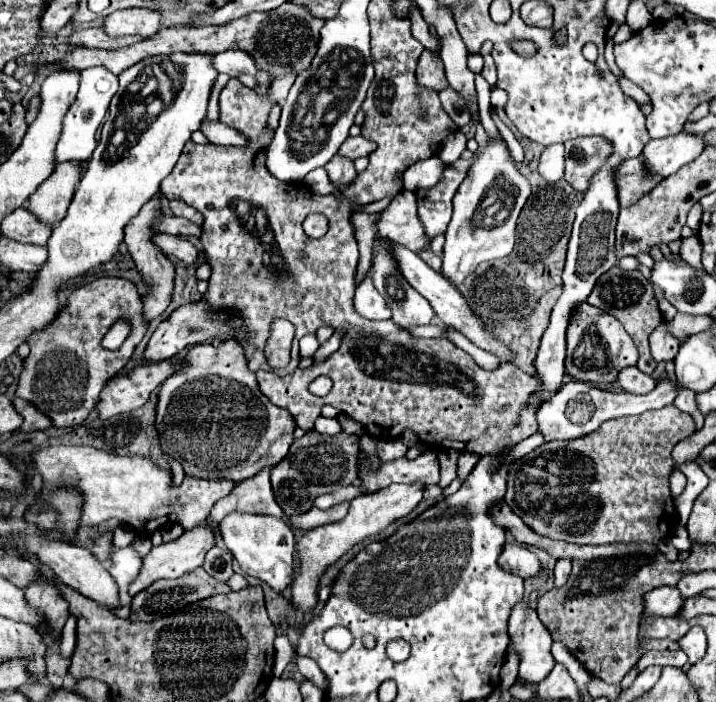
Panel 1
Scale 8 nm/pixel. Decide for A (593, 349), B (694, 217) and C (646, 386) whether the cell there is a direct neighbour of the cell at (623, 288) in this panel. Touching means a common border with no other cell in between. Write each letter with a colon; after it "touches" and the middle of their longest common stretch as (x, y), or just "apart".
A: touches (620, 323)
B: apart
C: touches (642, 371)

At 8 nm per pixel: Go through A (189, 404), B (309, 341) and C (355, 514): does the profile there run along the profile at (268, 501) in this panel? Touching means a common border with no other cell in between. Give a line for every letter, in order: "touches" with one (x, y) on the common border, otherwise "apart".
A: touches (253, 475)
B: apart
C: apart

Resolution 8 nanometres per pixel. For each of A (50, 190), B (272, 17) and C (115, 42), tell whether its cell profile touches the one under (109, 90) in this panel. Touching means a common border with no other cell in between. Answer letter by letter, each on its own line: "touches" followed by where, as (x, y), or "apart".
A: touches (67, 161)
B: touches (100, 65)
C: apart

